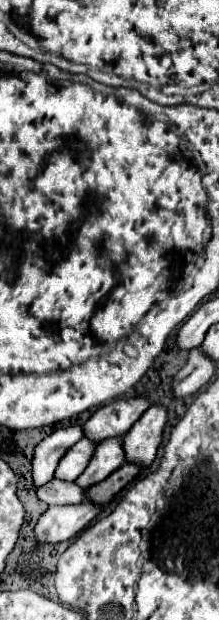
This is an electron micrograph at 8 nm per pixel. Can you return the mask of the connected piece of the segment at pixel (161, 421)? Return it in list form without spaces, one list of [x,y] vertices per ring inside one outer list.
[[[151,405],[145,415],[123,437],[123,449],[127,461],[139,465],[151,465],[159,445],[163,443],[163,431],[167,427],[167,407]]]

